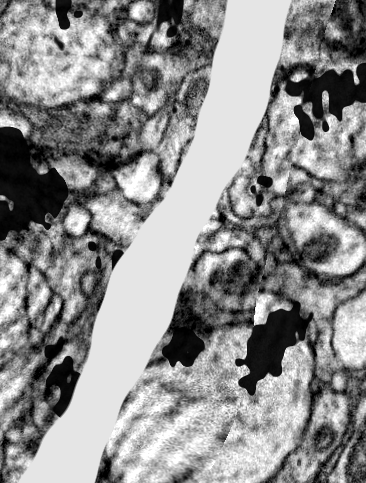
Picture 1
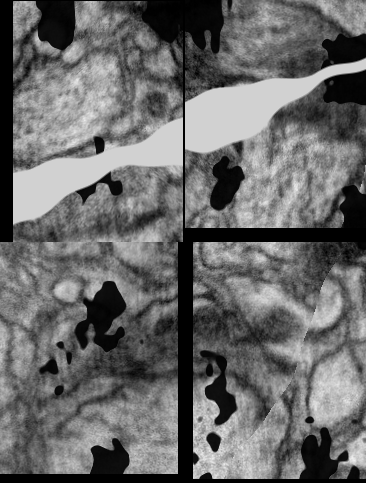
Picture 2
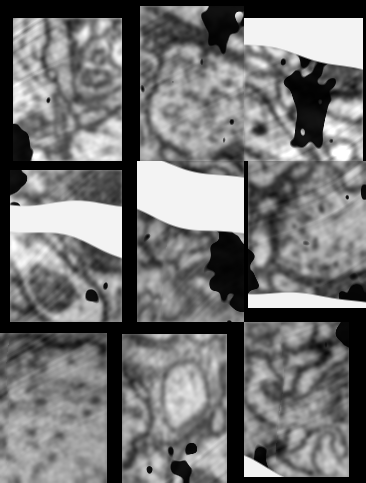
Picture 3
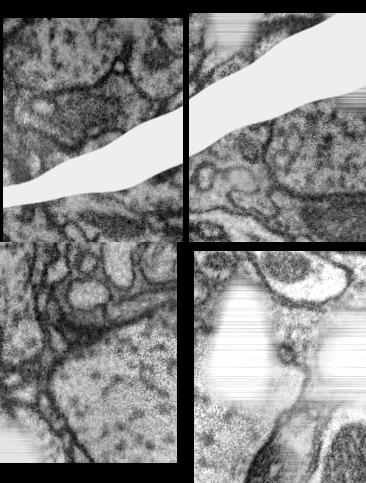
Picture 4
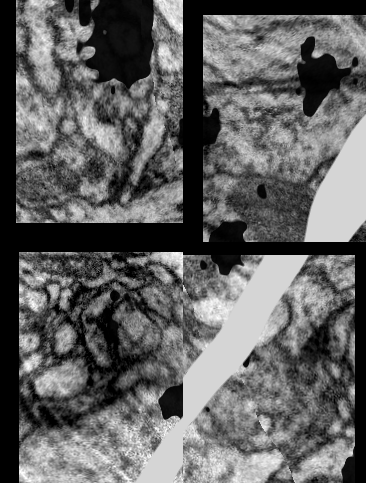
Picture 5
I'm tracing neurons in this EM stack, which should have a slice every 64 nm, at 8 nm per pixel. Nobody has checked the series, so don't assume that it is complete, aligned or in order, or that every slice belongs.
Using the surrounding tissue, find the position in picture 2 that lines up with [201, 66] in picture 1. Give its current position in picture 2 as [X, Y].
[198, 87]

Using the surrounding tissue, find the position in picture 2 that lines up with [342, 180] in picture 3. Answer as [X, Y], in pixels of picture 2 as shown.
[58, 65]

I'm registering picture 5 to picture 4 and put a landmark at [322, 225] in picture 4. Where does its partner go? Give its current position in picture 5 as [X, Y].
[267, 219]

